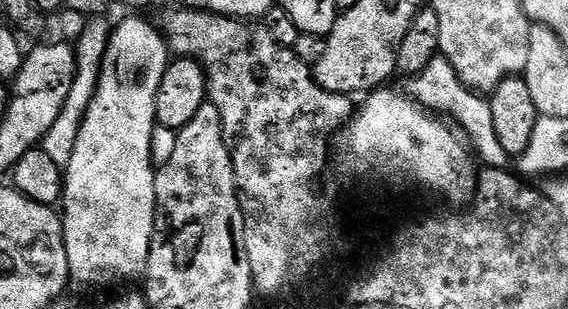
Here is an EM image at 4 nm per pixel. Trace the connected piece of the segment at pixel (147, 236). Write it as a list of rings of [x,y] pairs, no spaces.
[[[128,17],[121,25],[117,24],[112,30],[112,38],[106,47],[104,66],[100,72],[100,85],[96,88],[94,99],[84,116],[82,127],[78,131],[78,139],[74,143],[74,155],[70,155],[70,163],[66,166],[64,175],[64,196],[62,206],[62,224],[64,227],[64,242],[66,243],[66,263],[68,264],[68,280],[73,286],[80,289],[104,289],[107,285],[116,285],[119,281],[132,281],[143,278],[148,270],[148,256],[150,255],[150,243],[154,231],[154,219],[156,218],[156,196],[154,195],[154,183],[156,182],[157,166],[152,164],[152,133],[155,131],[156,112],[154,103],[158,95],[158,87],[162,83],[162,75],[170,64],[170,50],[163,34],[152,24],[143,21],[140,17]]]

